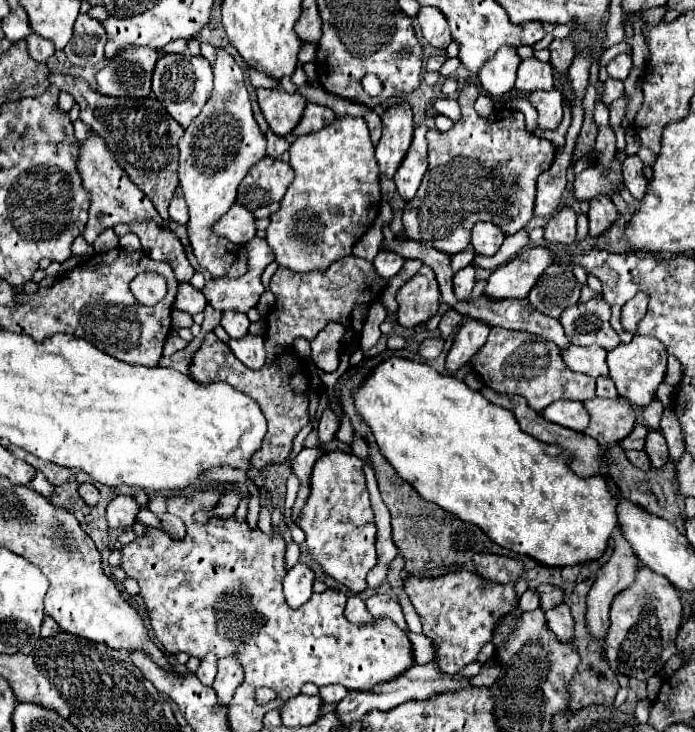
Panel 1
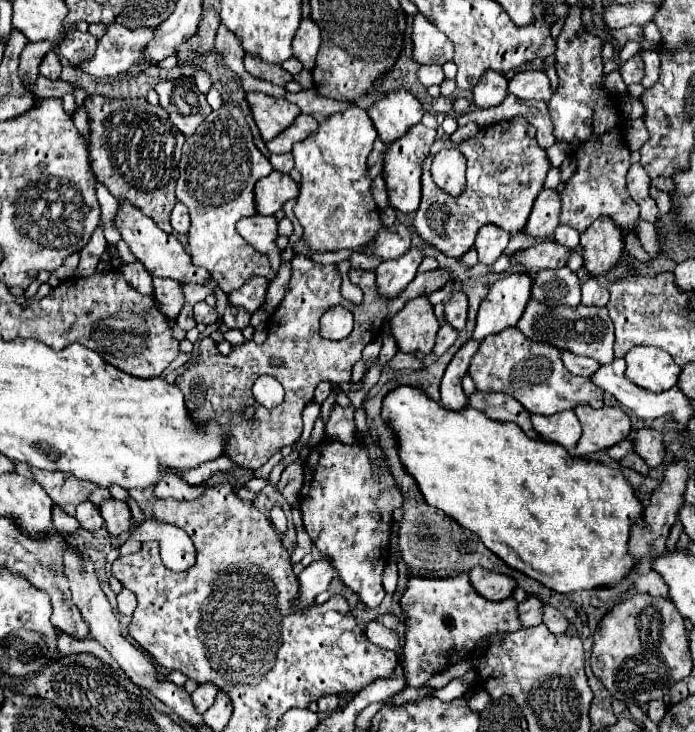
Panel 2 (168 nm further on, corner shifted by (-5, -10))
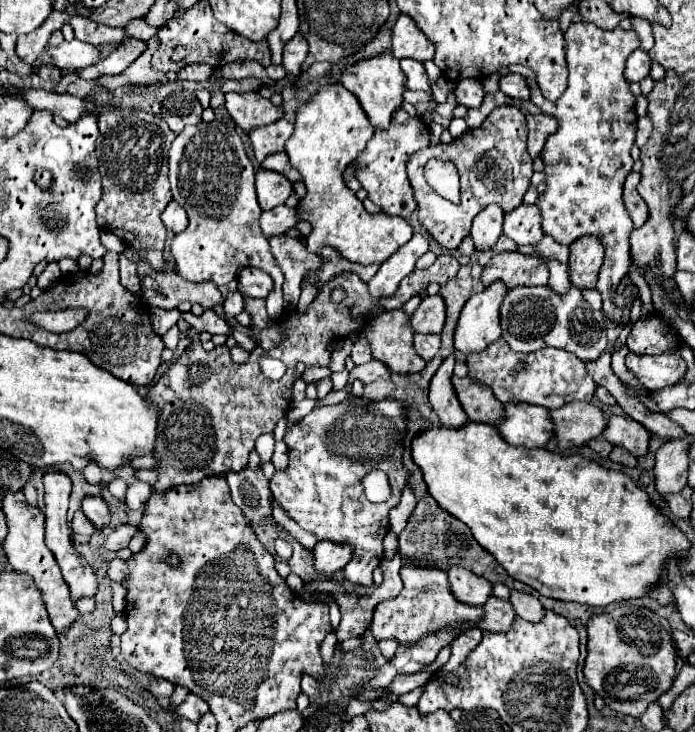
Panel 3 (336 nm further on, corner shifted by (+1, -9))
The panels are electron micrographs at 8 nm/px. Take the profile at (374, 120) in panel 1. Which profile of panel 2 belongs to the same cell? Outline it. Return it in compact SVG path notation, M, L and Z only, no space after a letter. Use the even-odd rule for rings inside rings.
M377 138L375 140L375 146L373 146L373 150L371 150L371 154L369 154L369 160L367 160L367 176L373 180L379 172L381 172L381 168L383 168L383 154L385 154L385 144Z

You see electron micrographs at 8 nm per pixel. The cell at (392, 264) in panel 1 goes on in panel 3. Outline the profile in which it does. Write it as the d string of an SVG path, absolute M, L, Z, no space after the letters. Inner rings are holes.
M413 235L411 241L407 241L389 261L383 261L377 275L367 281L369 295L373 299L383 299L383 297L393 297L395 291L399 289L399 283L403 277L413 273L417 259L429 251L429 243L423 235Z

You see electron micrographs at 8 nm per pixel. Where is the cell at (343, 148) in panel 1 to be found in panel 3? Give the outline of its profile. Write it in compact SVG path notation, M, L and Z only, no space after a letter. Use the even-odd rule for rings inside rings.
M327 85L303 107L297 109L295 131L287 141L287 155L291 165L301 173L307 195L297 205L297 217L313 225L307 237L307 249L319 253L323 247L333 247L341 257L359 265L383 263L401 245L413 237L411 225L387 213L367 213L357 195L345 185L343 171L353 163L373 137L373 127L353 93L343 85Z

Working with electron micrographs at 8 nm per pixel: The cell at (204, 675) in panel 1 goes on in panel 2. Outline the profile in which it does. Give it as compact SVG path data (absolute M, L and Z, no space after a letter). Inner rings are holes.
M207 684L207 686L197 686L197 690L191 694L191 702L195 706L195 710L199 714L203 714L205 710L209 710L209 706L215 702L215 696L217 696L217 690L215 686Z

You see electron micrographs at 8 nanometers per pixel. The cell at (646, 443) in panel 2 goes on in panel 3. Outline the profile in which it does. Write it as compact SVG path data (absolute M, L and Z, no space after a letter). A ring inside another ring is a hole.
M609 417L603 437L617 447L625 447L635 457L647 455L651 441L651 433L629 417Z

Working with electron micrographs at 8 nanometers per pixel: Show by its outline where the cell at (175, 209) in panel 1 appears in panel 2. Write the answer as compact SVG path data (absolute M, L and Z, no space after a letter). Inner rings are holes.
M177 202L173 212L171 212L171 226L177 234L187 234L189 232L189 212L181 202Z

